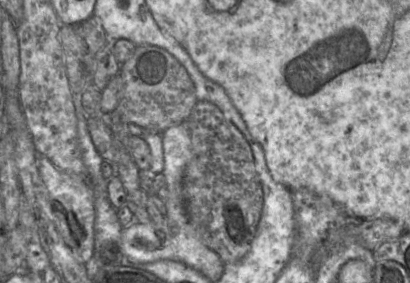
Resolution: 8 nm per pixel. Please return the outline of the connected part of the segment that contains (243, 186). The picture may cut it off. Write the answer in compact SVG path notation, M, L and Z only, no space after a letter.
M197 101L187 122L192 146L182 190L187 216L200 240L216 252L225 265L238 262L251 248L263 208L263 190L251 147L240 130L211 102Z

